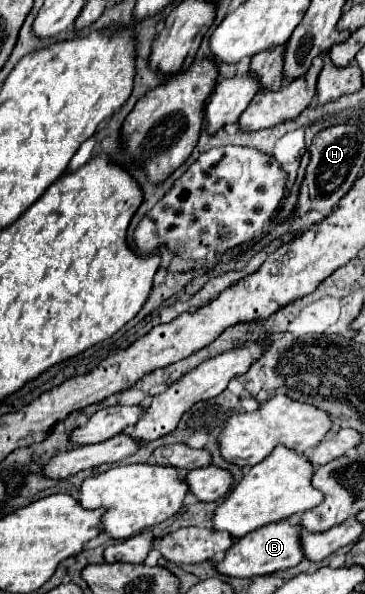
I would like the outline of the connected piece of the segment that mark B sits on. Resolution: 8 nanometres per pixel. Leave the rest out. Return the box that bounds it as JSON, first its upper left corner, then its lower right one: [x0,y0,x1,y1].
[216,518,304,578]

